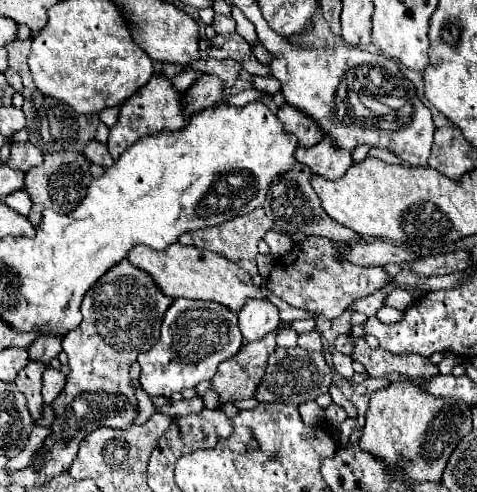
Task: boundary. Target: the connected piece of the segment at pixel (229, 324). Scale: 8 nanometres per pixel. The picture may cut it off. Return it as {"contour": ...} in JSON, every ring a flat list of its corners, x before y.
{"contour":[[175,299,165,313,159,341,137,357,141,365,141,389,149,397,171,397,175,391,209,381,217,373,217,365,233,357,241,345,243,335,237,325,237,315,225,305,215,301]]}

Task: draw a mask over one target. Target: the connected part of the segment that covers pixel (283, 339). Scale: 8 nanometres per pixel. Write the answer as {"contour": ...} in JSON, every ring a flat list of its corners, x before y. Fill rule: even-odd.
{"contour":[[281,329,277,335,277,347,297,347,297,331,295,329]]}

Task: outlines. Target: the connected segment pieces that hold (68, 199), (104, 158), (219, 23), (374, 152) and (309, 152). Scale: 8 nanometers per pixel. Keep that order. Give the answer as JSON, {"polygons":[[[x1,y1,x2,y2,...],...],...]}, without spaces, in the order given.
{"polygons":[[[71,151,47,153,43,165,29,169,25,175,25,191,29,193,29,197,33,201,33,207,31,207,31,213,27,219,33,223,33,227,37,227,41,221,43,209,53,209,53,211,63,213,63,215,69,213,85,197,85,189,87,189,89,181,91,181,89,161,83,155,77,155]],[[91,141,91,143,85,147,83,155,85,155,91,163,101,165,101,167,111,167,111,165,115,163,115,161,111,159,109,151,107,151,107,145,101,145,101,143,97,143,97,141]],[[215,15,211,27,213,27,217,33,233,33,233,31,235,31,235,21,233,21,233,17]],[[372,148,369,151,368,156,378,158,382,160,383,162,390,163,390,164,401,164,402,163,399,157,394,155,390,151,387,151,386,149]],[[323,139,307,149,297,149,295,159,311,167,313,175,321,175,329,181,341,179,351,167,351,153,335,149,329,139]]]}

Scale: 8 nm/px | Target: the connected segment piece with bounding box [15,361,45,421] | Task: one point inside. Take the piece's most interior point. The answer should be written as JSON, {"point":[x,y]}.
{"point":[29,380]}

